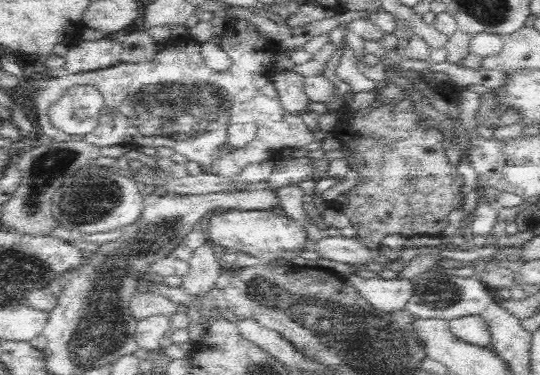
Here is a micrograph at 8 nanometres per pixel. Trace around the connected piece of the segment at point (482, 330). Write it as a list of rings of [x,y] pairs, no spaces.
[[[481,313],[451,317],[448,320],[450,331],[459,339],[480,347],[491,347],[492,334],[489,319]]]

